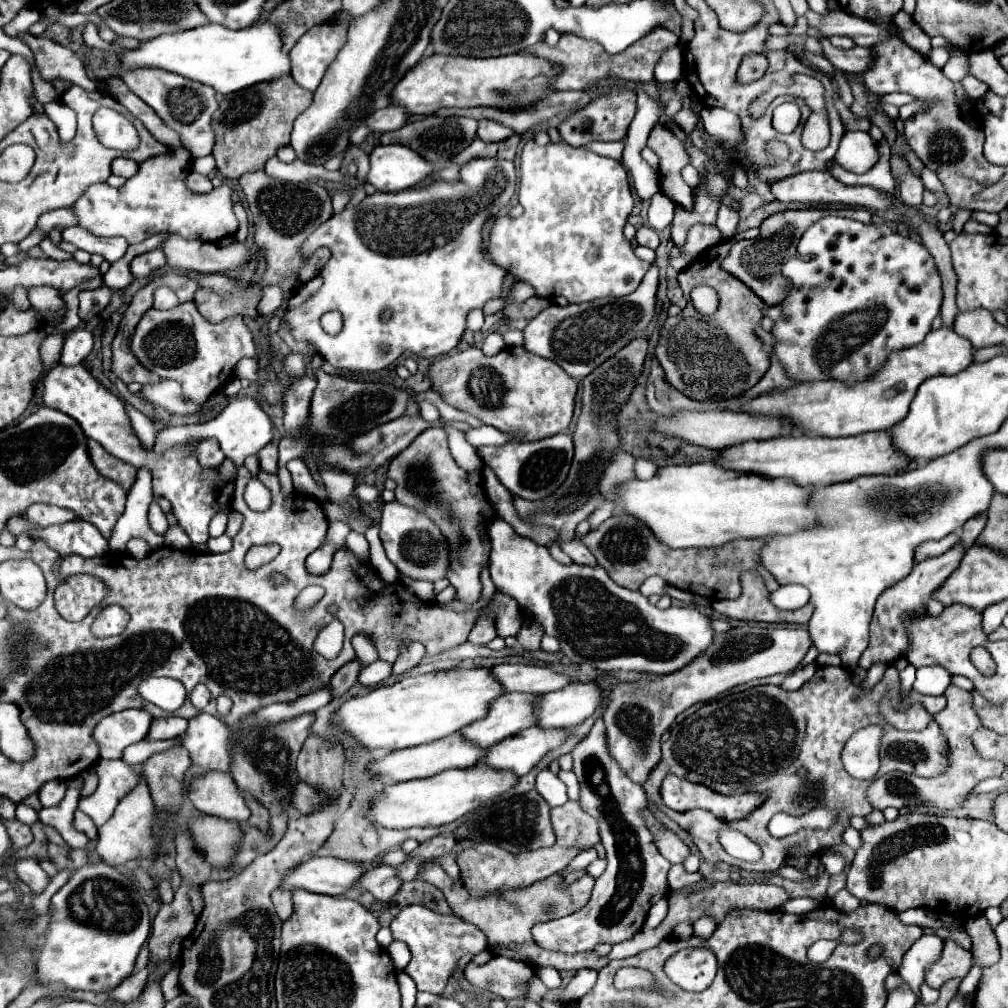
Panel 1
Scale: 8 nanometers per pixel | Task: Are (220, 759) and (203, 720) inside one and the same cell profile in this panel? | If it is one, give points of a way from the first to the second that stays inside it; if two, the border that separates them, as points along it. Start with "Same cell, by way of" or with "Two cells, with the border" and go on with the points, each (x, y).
Same cell, by way of (211, 740)

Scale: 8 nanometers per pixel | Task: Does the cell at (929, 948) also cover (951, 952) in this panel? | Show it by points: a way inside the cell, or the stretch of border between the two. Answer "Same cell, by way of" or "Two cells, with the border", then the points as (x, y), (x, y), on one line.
Two cells, with the border (925, 982), (925, 972), (939, 959), (941, 948), (943, 947), (943, 938)

